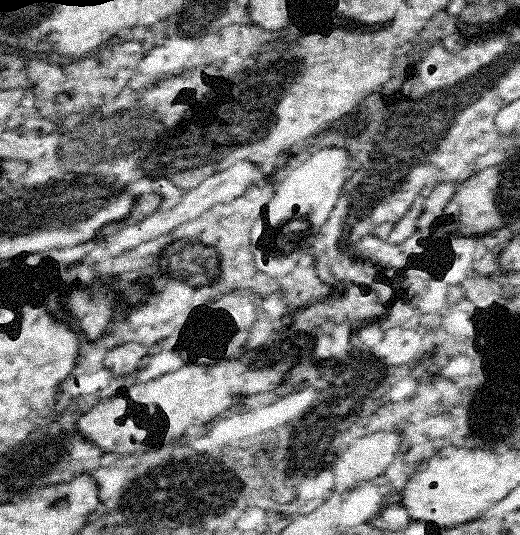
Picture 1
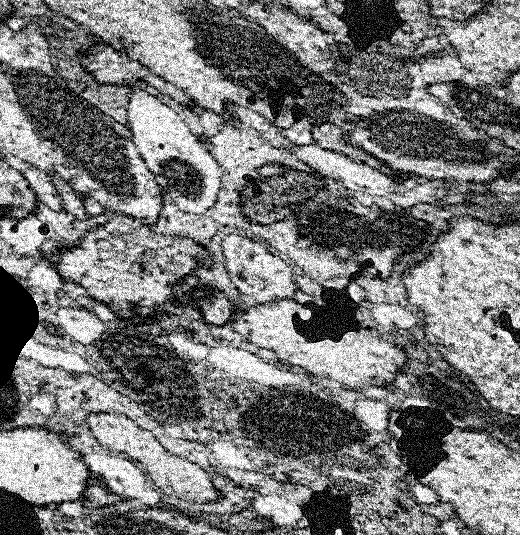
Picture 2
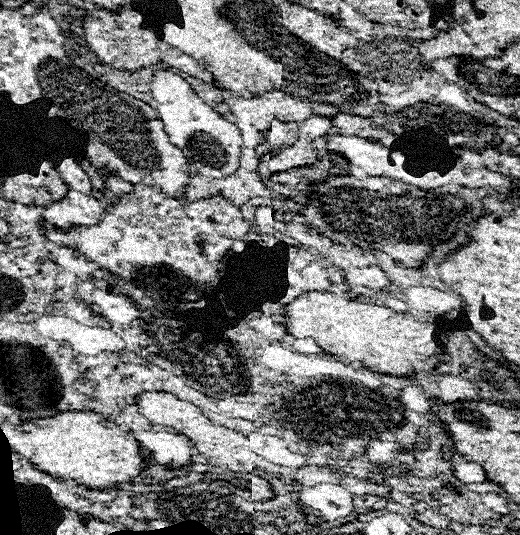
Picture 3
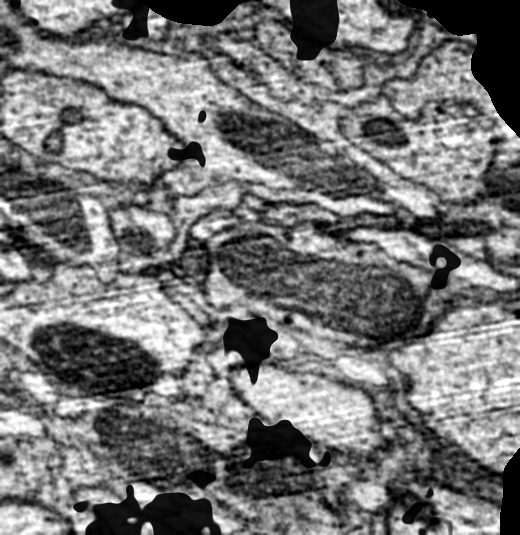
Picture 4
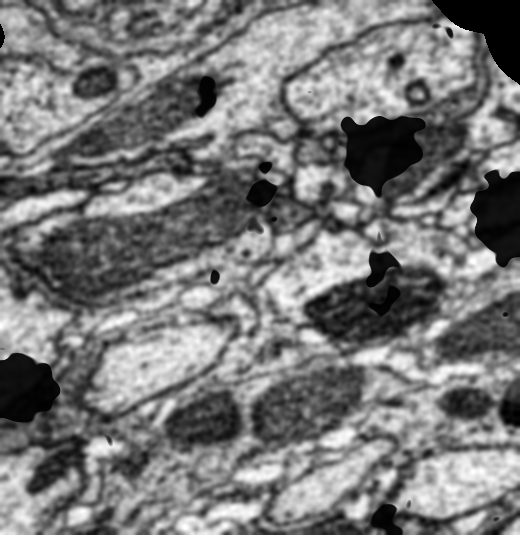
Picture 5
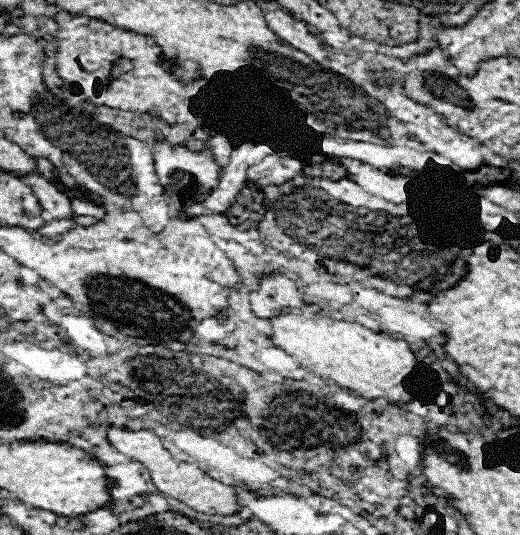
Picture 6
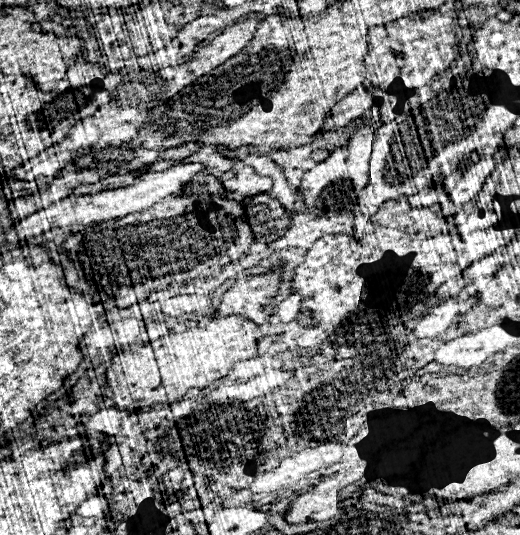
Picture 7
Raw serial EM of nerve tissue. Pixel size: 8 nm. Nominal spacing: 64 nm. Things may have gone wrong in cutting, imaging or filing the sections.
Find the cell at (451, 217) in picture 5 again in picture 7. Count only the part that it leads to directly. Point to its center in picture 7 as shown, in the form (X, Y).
(467, 188)

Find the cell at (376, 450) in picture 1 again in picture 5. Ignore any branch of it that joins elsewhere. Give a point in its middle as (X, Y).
(325, 485)

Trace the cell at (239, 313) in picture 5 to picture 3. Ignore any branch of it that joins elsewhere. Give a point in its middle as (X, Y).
(292, 272)

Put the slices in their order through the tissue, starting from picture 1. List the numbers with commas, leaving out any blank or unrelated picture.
1, 2, 3, 7, 6, 4, 5

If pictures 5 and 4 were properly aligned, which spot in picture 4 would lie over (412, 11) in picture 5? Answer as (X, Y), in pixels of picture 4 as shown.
(55, 65)

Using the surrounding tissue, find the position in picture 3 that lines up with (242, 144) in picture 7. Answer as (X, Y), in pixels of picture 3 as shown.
(295, 123)

